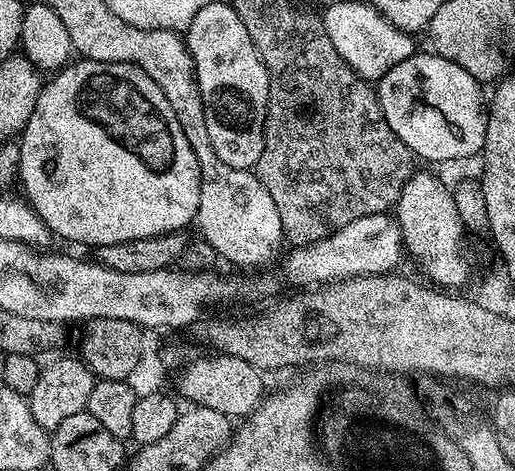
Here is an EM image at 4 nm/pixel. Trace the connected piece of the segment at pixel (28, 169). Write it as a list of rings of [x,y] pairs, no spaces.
[[[83,58],[77,62],[62,67],[53,76],[55,79],[43,86],[36,97],[36,109],[32,109],[32,117],[28,117],[20,132],[22,144],[16,147],[16,170],[22,174],[22,187],[26,190],[25,198],[30,207],[46,223],[50,233],[58,234],[70,243],[87,243],[91,249],[116,245],[120,241],[136,241],[140,237],[168,235],[189,228],[189,223],[191,226],[195,222],[200,205],[200,165],[196,161],[196,153],[192,153],[192,145],[188,145],[184,137],[184,129],[180,129],[180,121],[176,121],[176,113],[172,113],[172,105],[168,105],[168,97],[160,93],[160,85],[156,85],[148,73],[130,63],[101,63]]]

